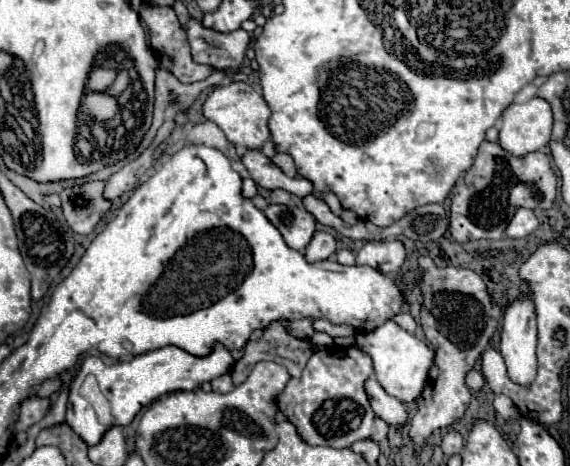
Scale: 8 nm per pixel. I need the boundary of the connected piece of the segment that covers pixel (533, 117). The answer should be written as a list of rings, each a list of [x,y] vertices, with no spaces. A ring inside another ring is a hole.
[[[544,99],[510,105],[502,115],[498,143],[510,155],[528,155],[548,145],[552,131],[552,109]]]

